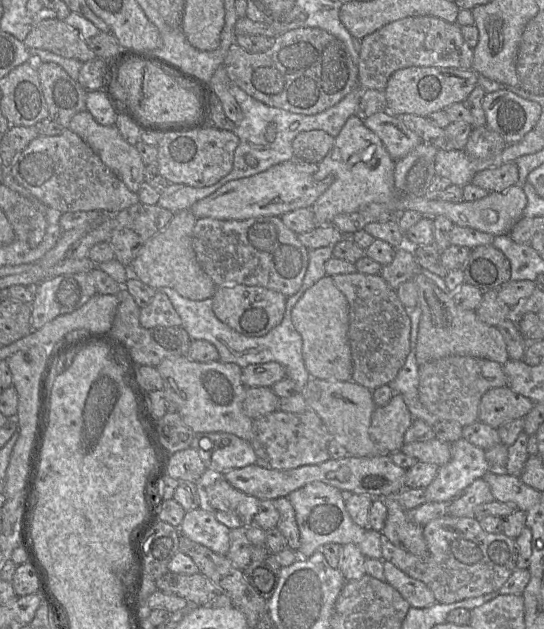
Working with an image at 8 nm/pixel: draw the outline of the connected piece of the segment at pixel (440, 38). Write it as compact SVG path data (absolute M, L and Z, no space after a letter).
M410 16L389 23L360 40L359 85L362 90L384 91L389 77L407 67L472 69L473 50L465 42L461 28L433 16Z

